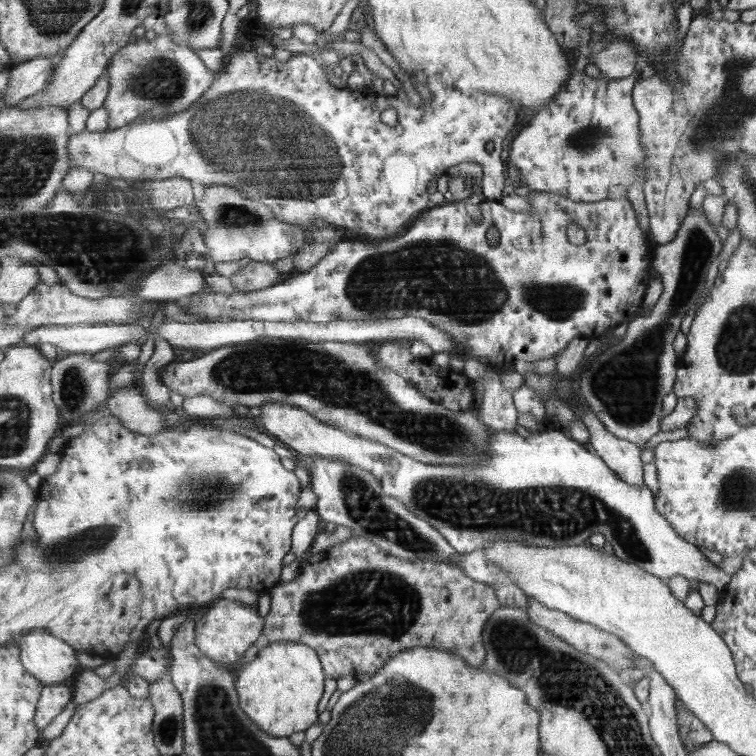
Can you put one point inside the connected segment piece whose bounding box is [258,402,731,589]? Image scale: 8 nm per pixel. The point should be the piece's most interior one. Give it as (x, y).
(548, 490)

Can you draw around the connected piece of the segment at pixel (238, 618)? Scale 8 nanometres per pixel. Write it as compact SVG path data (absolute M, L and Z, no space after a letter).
M225 598L213 602L212 607L196 621L196 643L201 652L220 665L230 666L245 656L245 652L263 634L265 618L259 616L257 609L241 601Z

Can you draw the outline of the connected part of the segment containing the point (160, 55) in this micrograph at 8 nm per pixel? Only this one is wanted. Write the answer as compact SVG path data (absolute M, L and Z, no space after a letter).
M159 33L151 41L144 37L130 40L130 43L112 58L107 71L110 74L111 89L103 107L110 112L108 130L127 126L136 118L149 114L158 119L186 111L195 101L199 101L209 92L209 88L215 84L217 76L217 72L209 70L203 64L203 60L187 44L180 45L171 36L160 35Z

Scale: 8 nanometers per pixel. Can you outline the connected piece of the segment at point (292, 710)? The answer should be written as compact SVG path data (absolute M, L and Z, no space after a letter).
M295 641L270 642L252 661L239 667L236 687L240 694L241 709L265 732L277 738L309 730L319 720L319 702L325 694L326 676L320 654L313 647Z

